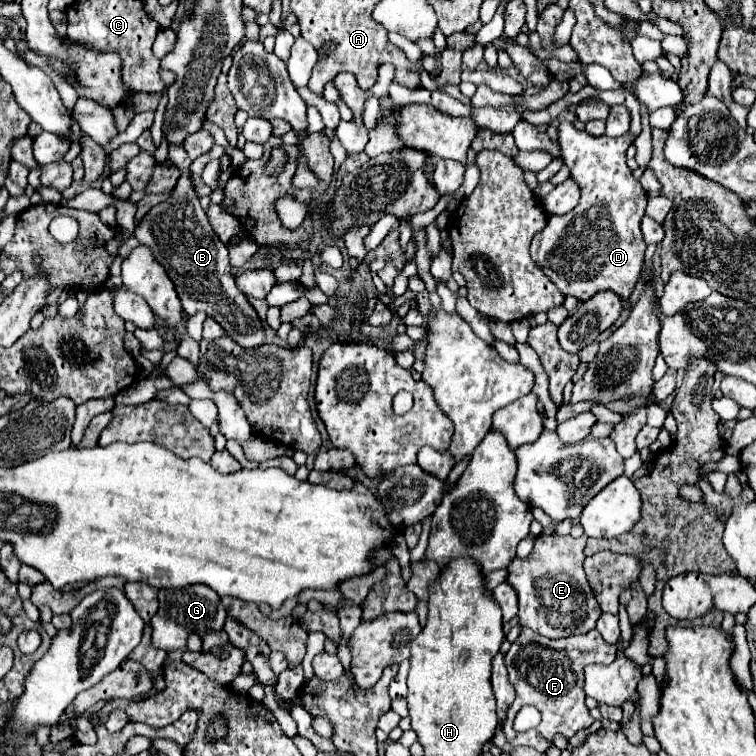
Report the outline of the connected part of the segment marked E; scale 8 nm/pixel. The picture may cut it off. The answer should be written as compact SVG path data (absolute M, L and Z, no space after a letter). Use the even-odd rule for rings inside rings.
M542 534L536 538L534 550L528 558L514 558L514 562L510 562L506 584L510 584L518 594L518 618L522 626L548 638L568 638L596 628L596 620L600 618L602 610L582 570L586 540L586 534L580 538Z

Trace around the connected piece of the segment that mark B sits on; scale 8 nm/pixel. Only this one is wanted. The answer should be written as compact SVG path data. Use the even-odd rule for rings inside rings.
M182 170L182 176L178 178L170 198L154 206L138 224L134 234L144 246L150 246L154 258L166 268L168 276L176 284L176 292L188 316L206 312L240 346L258 348L266 342L262 320L258 318L254 306L248 302L246 294L242 294L234 284L228 248L212 230L206 212L200 206L190 170Z

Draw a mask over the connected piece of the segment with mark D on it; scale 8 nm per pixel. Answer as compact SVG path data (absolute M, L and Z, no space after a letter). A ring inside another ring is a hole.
M560 122L560 156L564 164L570 168L570 174L578 182L582 190L580 204L564 214L564 216L550 216L550 224L546 224L544 230L540 230L530 244L530 256L532 260L544 270L544 274L558 286L558 290L568 296L576 296L578 300L586 300L598 290L614 290L624 300L624 308L630 306L628 296L634 290L634 284L640 276L642 264L644 264L644 250L646 244L640 234L640 220L644 216L646 208L646 192L642 190L640 182L632 178L632 170L626 166L626 150L634 142L630 134L624 134L620 138L610 136L590 136L586 132L578 132L572 124Z

